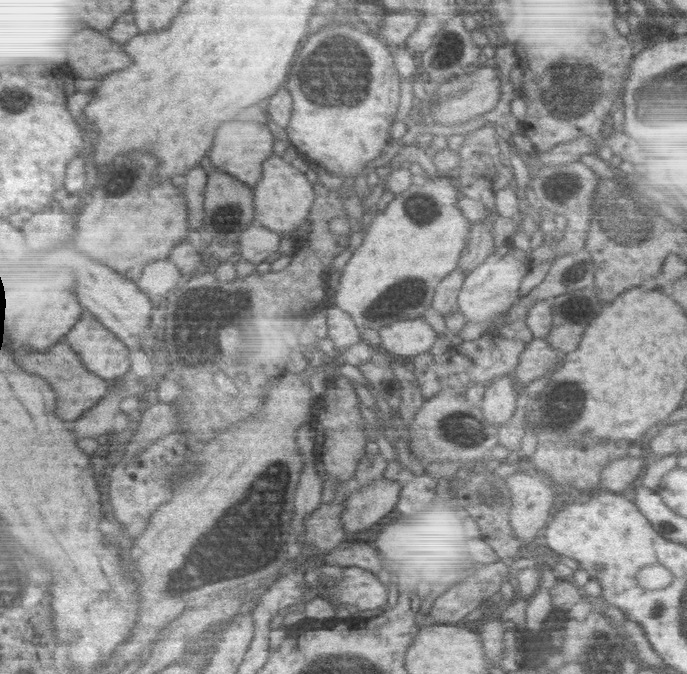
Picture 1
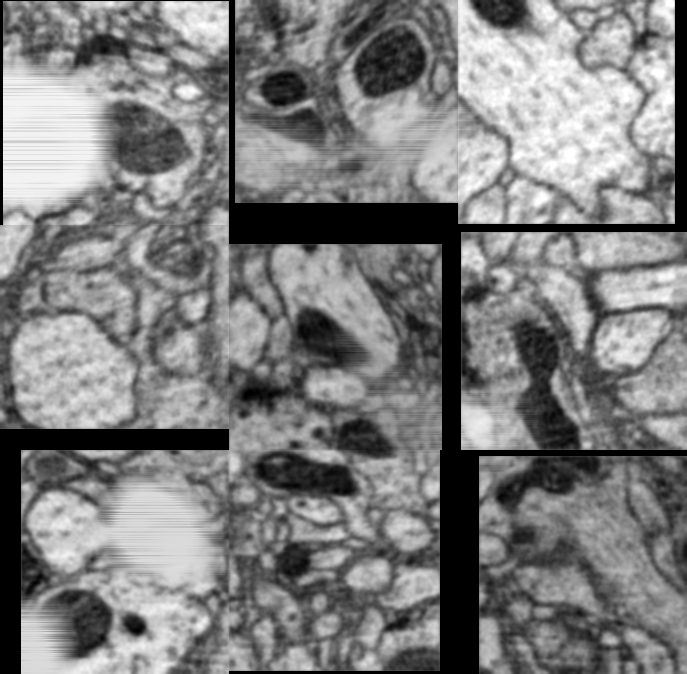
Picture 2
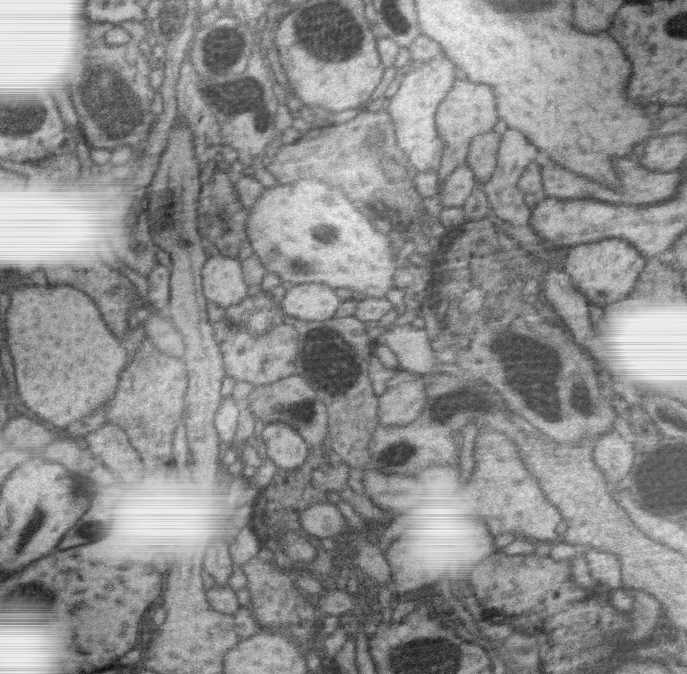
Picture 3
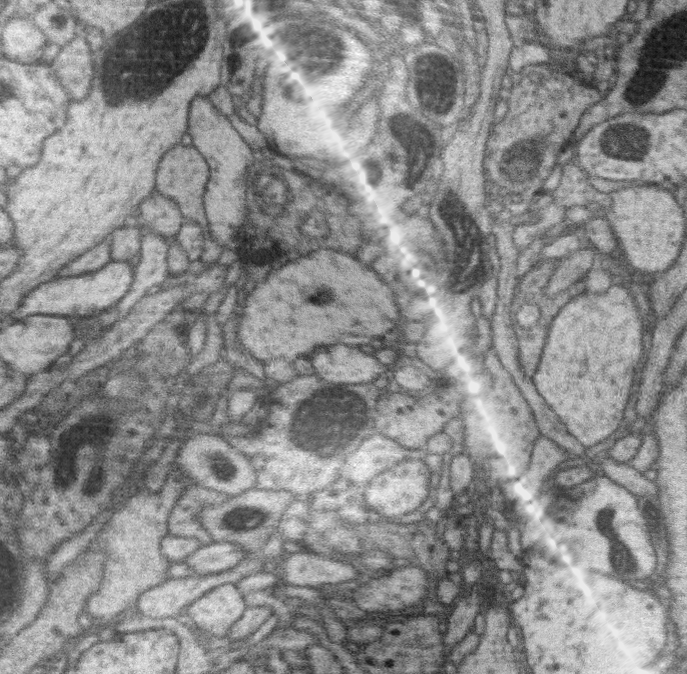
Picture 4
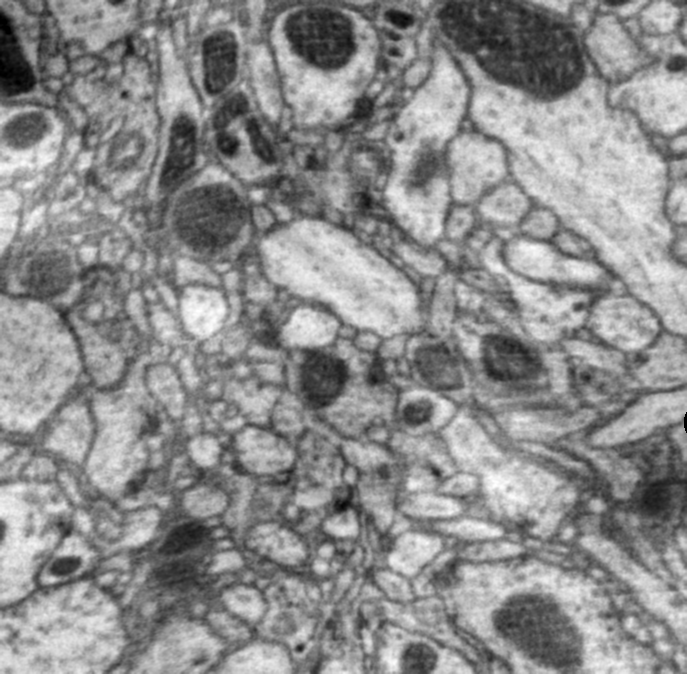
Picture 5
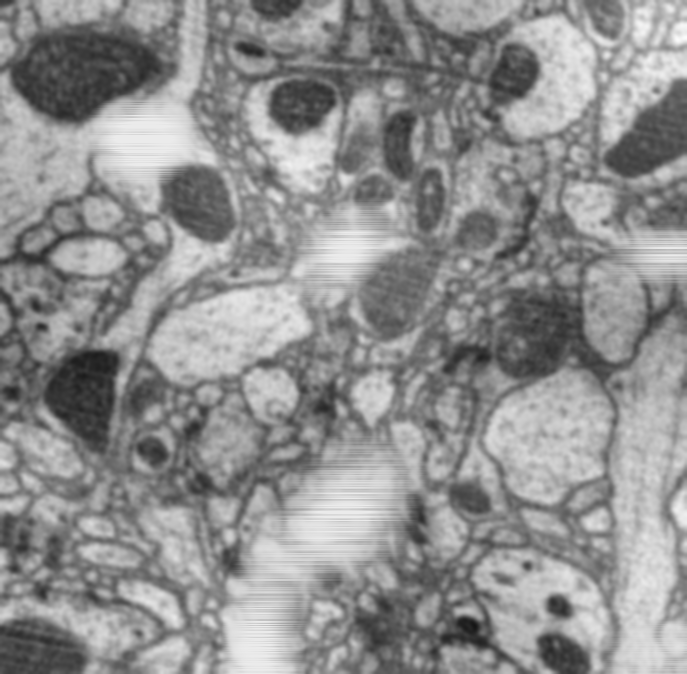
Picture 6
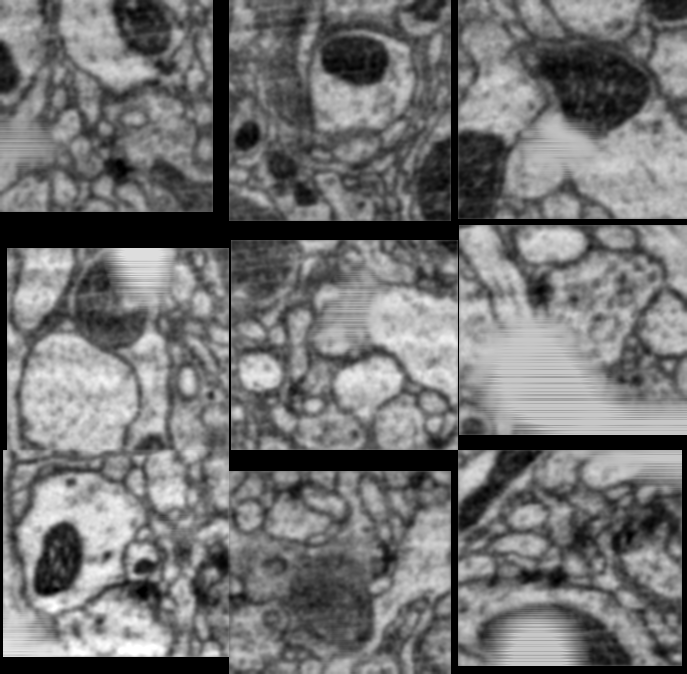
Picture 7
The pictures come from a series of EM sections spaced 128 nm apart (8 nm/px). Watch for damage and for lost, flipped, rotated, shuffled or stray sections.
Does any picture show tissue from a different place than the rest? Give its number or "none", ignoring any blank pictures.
none

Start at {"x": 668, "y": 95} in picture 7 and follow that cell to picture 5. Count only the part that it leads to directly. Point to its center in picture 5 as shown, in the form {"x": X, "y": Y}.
{"x": 611, "y": 50}

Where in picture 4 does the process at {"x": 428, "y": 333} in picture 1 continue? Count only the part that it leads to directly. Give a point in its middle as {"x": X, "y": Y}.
{"x": 346, "y": 364}

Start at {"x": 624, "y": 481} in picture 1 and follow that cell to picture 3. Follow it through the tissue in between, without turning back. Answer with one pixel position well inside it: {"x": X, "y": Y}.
{"x": 107, "y": 443}

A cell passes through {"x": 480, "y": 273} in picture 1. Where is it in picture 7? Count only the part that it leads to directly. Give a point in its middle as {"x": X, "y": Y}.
{"x": 259, "y": 372}

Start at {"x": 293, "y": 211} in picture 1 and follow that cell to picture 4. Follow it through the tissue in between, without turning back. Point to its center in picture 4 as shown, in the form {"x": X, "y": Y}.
{"x": 228, "y": 155}

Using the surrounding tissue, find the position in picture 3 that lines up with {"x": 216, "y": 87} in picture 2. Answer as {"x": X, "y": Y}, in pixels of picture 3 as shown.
{"x": 164, "y": 19}

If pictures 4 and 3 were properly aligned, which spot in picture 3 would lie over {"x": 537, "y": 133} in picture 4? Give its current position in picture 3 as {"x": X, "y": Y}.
{"x": 112, "y": 95}

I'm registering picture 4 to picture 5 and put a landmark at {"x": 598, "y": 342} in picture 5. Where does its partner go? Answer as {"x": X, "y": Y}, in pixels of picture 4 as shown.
{"x": 50, "y": 362}

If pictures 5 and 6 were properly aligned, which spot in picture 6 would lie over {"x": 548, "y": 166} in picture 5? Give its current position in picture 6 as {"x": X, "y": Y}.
{"x": 67, "y": 166}

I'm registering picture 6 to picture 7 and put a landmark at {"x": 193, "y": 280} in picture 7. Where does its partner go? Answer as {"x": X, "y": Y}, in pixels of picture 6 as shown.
{"x": 451, "y": 305}

